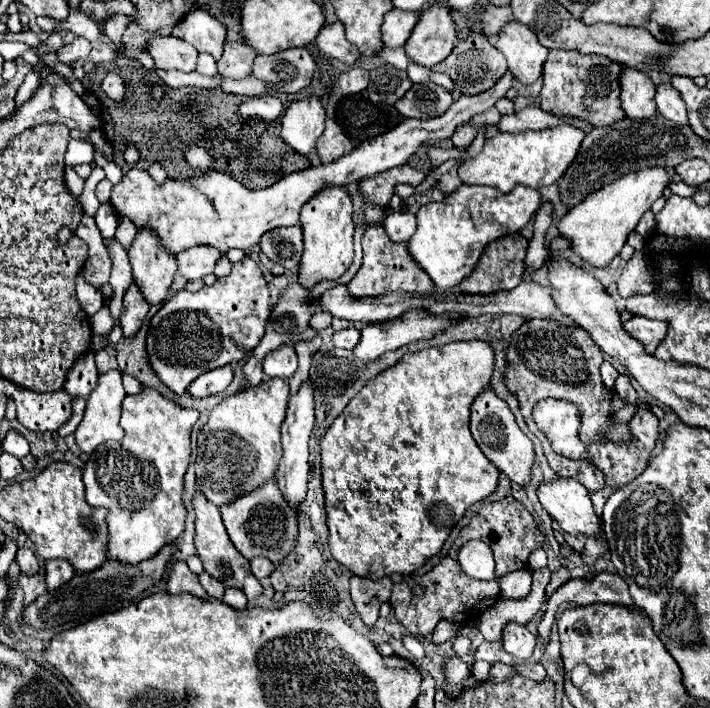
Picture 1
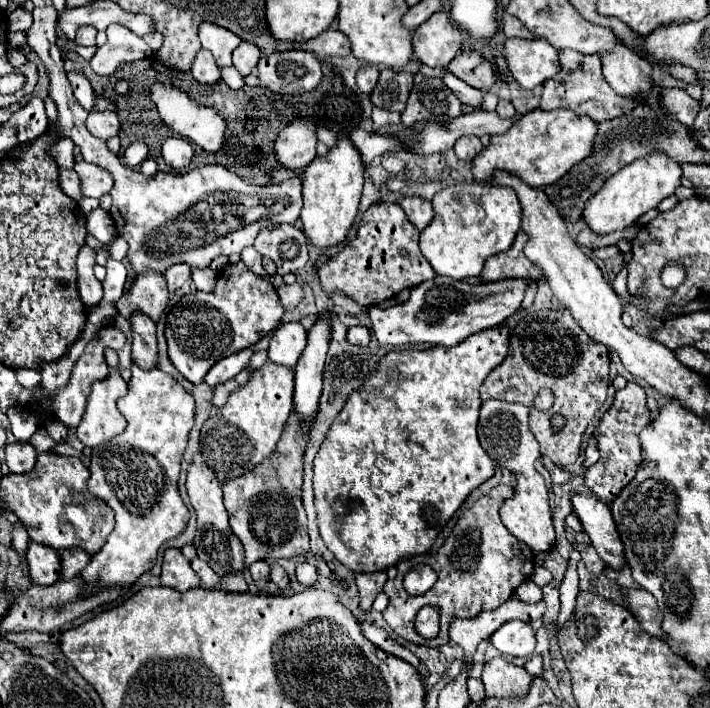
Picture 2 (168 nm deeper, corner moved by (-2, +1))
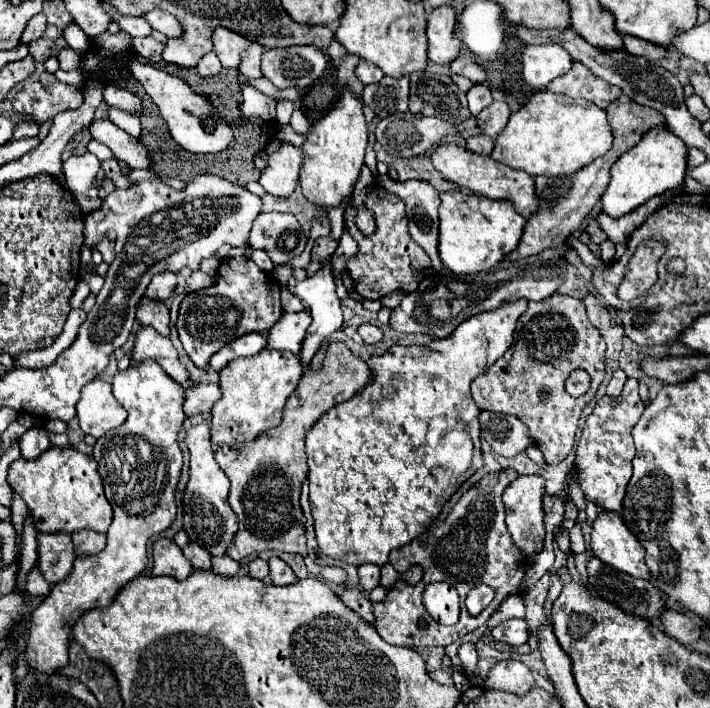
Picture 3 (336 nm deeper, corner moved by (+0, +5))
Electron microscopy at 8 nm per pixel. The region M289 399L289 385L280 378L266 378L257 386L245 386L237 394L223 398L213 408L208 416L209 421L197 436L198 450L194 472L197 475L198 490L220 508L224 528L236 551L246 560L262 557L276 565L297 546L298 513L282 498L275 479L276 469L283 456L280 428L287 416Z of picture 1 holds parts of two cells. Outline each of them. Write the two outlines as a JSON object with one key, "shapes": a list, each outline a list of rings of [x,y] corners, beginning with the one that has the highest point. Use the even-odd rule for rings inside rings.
{"shapes":[[[[266,378],[257,386],[245,386],[233,396],[223,398],[197,436],[195,460],[198,490],[221,509],[237,498],[274,480],[283,456],[280,428],[285,421],[290,399],[286,380]]],[[[275,478],[233,503],[223,505],[220,513],[233,546],[246,560],[262,557],[276,565],[297,546],[298,513],[282,498]]]]}

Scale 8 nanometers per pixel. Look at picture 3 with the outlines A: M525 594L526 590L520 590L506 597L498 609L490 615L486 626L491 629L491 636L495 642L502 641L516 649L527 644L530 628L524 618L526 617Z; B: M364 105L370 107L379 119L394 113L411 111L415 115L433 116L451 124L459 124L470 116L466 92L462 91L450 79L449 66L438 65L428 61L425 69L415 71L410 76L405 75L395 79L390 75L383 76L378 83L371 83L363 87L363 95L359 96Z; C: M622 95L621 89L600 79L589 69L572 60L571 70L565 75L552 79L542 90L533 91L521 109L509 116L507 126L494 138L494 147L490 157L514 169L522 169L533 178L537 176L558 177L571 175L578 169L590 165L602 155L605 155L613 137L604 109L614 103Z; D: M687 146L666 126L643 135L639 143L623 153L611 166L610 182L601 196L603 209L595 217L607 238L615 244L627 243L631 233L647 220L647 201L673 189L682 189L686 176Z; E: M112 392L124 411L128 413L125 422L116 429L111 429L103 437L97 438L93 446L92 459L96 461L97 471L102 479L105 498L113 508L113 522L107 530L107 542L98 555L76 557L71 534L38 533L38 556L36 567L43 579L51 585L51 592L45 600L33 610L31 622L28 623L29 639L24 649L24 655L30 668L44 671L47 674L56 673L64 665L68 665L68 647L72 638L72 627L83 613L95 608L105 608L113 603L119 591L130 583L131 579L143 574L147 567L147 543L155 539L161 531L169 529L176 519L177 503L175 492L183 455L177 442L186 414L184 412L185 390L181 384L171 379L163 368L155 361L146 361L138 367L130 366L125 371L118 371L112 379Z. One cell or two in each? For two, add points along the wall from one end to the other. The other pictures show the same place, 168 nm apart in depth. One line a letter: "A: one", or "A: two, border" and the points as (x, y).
A: two, border (524, 618), (507, 618), (491, 629)
B: two, border (410, 76), (409, 93), (408, 110)
C: two, border (543, 89), (564, 94), (570, 98), (583, 98), (593, 102), (603, 110)
D: two, border (646, 203), (644, 202), (618, 218), (613, 218), (601, 211)
E: two, border (76, 557), (66, 576), (51, 586)

